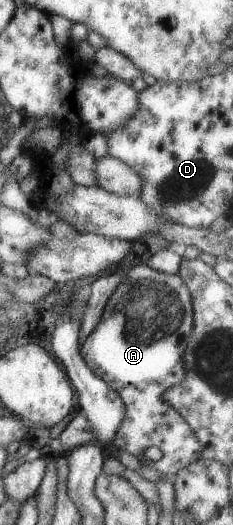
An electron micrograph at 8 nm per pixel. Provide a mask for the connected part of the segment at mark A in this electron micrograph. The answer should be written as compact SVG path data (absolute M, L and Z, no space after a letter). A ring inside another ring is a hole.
M135 265L127 270L102 309L101 317L93 331L83 340L82 360L100 380L121 396L125 413L111 445L117 450L133 454L150 470L161 472L172 478L181 468L200 458L201 448L193 430L186 421L162 398L162 393L177 385L185 377L182 355L186 348L193 325L191 294L182 279L176 274L161 273L146 265ZM149 446L156 446L162 452L160 459L150 461L143 455Z

